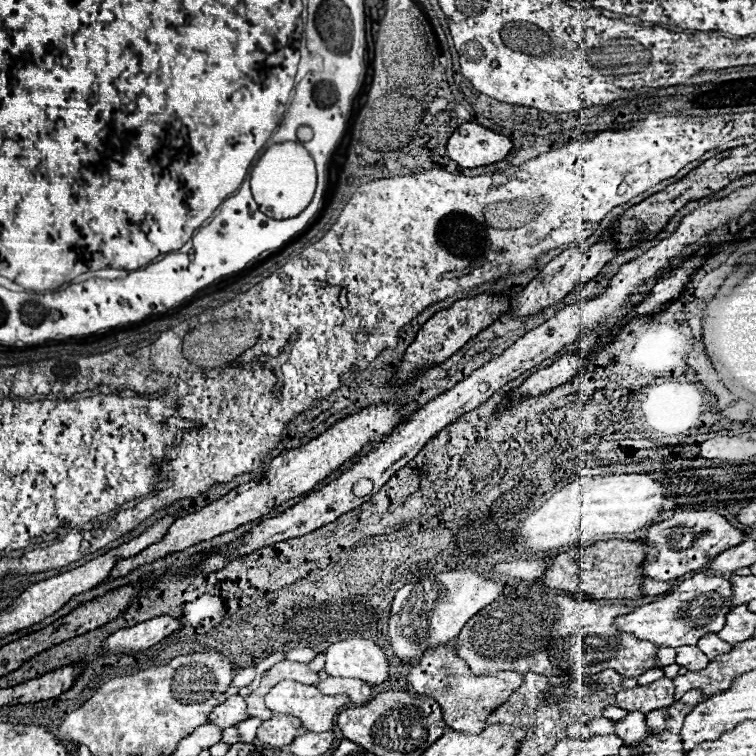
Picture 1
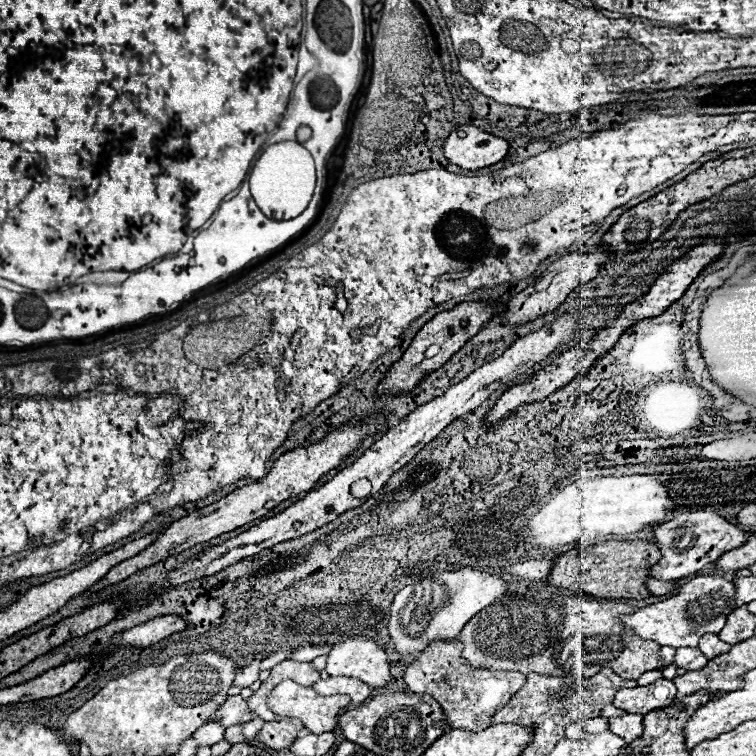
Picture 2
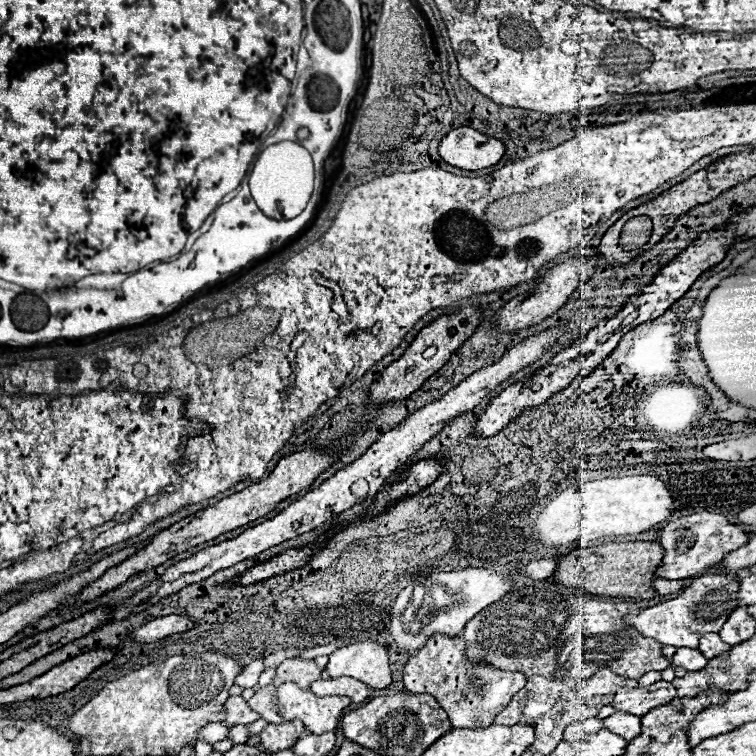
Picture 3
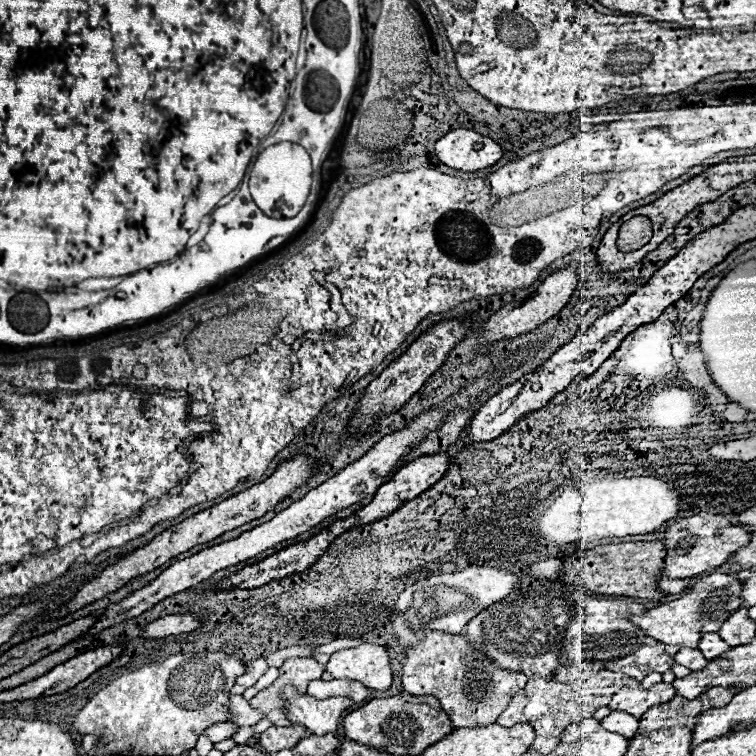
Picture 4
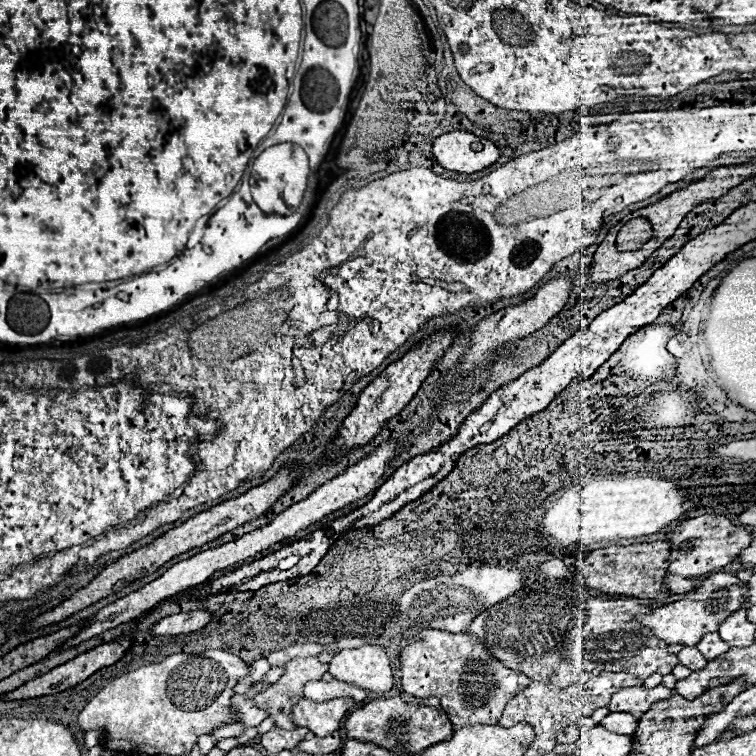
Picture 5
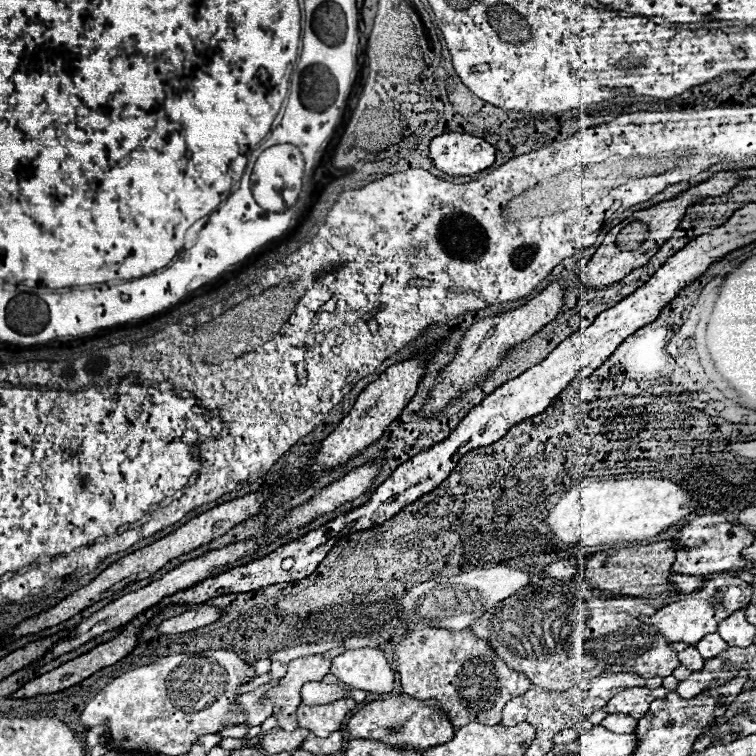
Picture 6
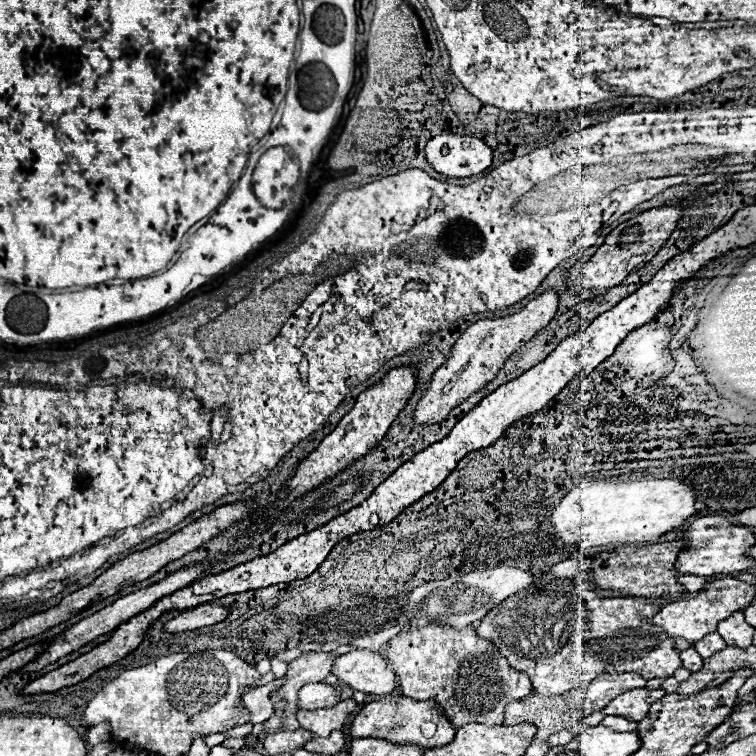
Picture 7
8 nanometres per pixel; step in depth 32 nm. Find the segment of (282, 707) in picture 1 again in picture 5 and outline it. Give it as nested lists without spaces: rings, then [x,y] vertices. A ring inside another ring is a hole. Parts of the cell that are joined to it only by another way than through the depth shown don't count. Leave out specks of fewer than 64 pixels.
[[[300,698],[292,706],[290,718],[316,736],[328,736],[340,728],[340,720],[354,704],[356,702],[352,702],[352,698],[334,698],[328,702],[312,702]]]

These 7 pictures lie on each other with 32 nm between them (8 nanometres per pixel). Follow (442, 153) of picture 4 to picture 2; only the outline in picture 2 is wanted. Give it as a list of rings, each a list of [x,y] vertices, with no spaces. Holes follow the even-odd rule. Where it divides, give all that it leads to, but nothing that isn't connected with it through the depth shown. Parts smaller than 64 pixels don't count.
[[[464,124],[446,138],[444,156],[460,168],[478,170],[500,162],[508,154],[508,148],[510,144],[504,138],[484,132],[478,126]]]

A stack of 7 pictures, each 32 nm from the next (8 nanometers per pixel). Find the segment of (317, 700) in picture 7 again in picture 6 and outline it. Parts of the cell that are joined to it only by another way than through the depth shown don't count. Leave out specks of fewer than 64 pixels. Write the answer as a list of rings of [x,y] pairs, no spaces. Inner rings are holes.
[[[306,682],[302,686],[302,702],[306,702],[306,704],[330,704],[336,698],[344,698],[344,696],[350,696],[356,702],[362,702],[366,698],[366,692],[356,690],[356,688],[348,688],[342,682],[334,682],[334,684]]]

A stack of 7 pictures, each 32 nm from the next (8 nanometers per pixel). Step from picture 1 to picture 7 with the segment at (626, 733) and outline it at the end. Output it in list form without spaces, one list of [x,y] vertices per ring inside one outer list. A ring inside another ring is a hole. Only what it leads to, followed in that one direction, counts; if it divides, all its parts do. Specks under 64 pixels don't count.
[[[606,716],[601,724],[612,728],[612,730],[636,730],[638,728],[638,722],[626,720],[622,716]]]

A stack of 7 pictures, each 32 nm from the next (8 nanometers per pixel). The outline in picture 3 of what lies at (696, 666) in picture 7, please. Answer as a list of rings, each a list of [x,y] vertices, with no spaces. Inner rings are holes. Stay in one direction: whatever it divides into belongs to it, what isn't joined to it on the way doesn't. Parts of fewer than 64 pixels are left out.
[[[678,648],[672,658],[672,666],[682,666],[686,670],[700,670],[706,666],[706,662],[708,660],[696,648]]]

